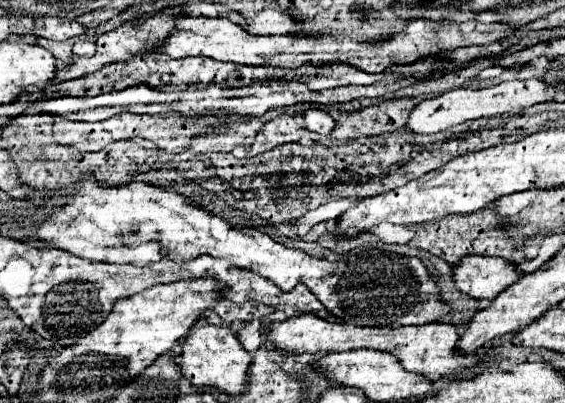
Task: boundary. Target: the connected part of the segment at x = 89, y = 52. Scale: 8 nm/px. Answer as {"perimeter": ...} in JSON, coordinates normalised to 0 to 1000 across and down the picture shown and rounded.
{"perimeter":[[[138,102],[131,112],[131,136],[138,141],[163,141],[170,132],[170,107],[163,102]]]}

